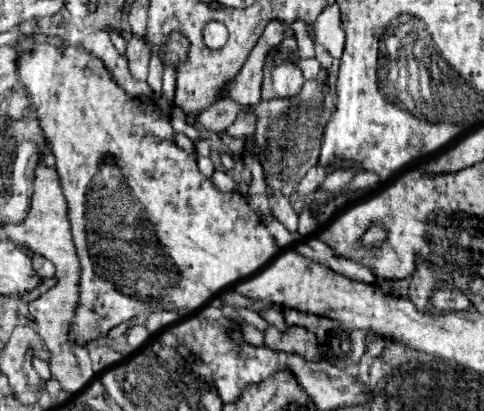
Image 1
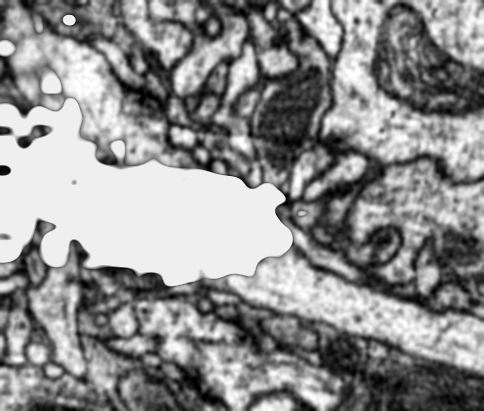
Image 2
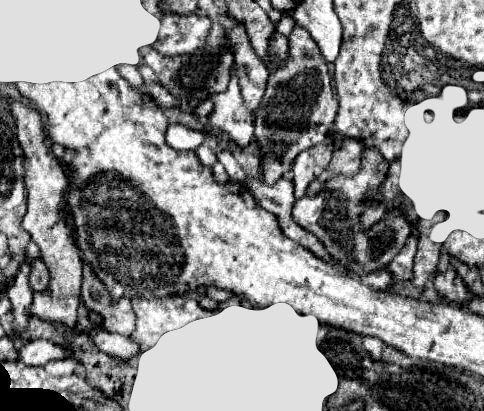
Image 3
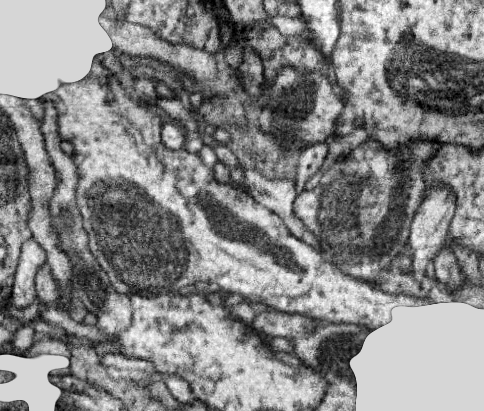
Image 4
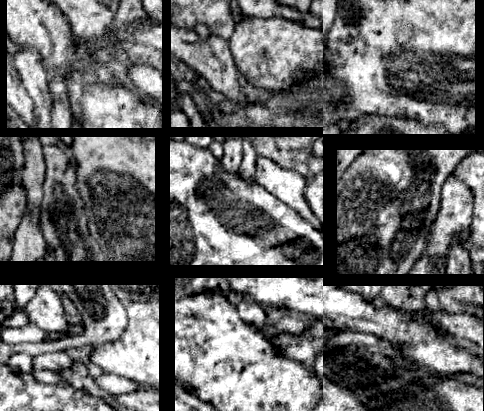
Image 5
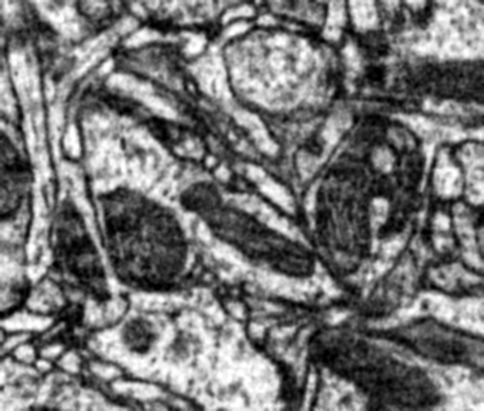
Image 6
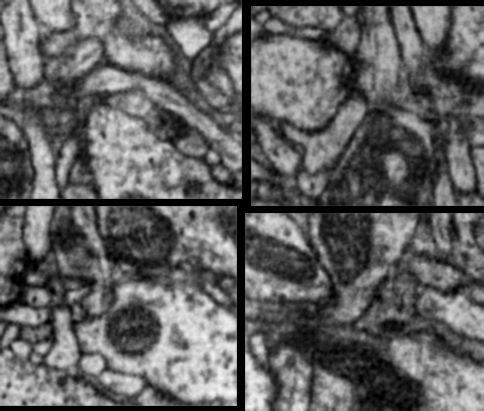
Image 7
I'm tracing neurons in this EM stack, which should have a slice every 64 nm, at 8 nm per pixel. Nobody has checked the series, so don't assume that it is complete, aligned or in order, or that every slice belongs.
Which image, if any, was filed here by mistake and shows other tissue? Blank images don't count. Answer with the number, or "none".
none

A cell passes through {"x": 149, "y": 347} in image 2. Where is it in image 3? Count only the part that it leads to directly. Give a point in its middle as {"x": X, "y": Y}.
{"x": 115, "y": 345}

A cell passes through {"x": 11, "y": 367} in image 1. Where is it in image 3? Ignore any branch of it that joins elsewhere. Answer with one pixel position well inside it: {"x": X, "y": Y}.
{"x": 21, "y": 295}

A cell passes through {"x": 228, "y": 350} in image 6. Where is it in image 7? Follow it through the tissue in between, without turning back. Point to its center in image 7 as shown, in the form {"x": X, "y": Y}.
{"x": 175, "y": 335}

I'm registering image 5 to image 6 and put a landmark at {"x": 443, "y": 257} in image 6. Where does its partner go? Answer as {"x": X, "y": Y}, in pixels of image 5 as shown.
{"x": 457, "y": 269}

